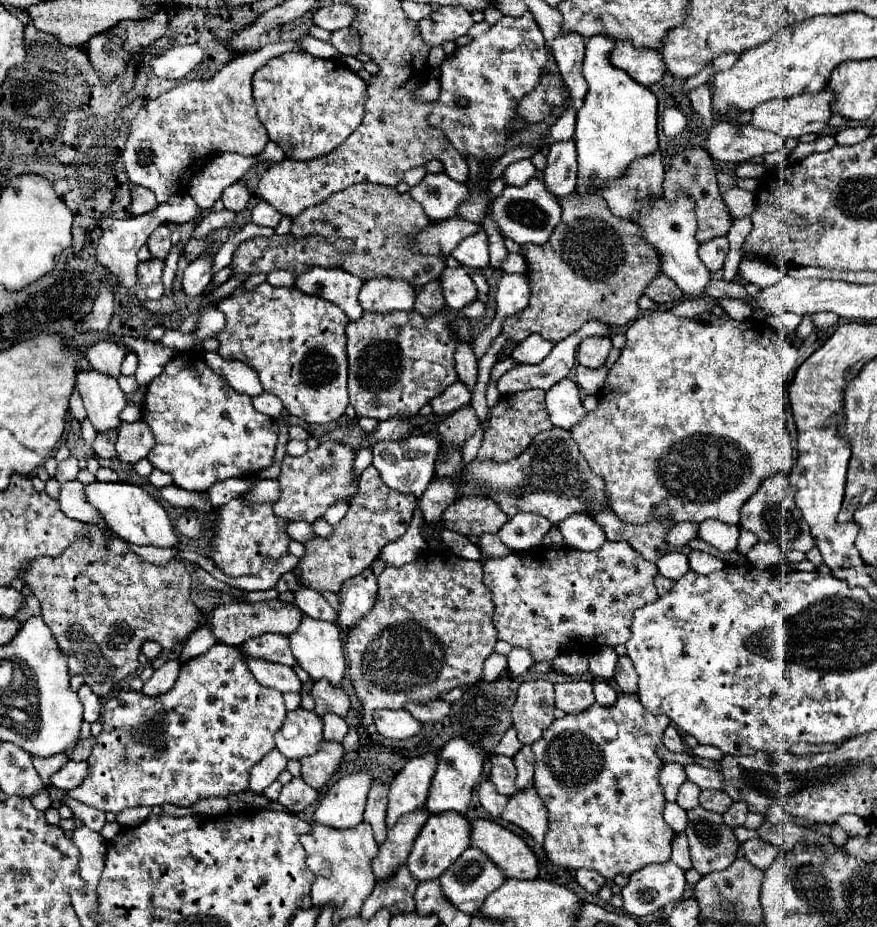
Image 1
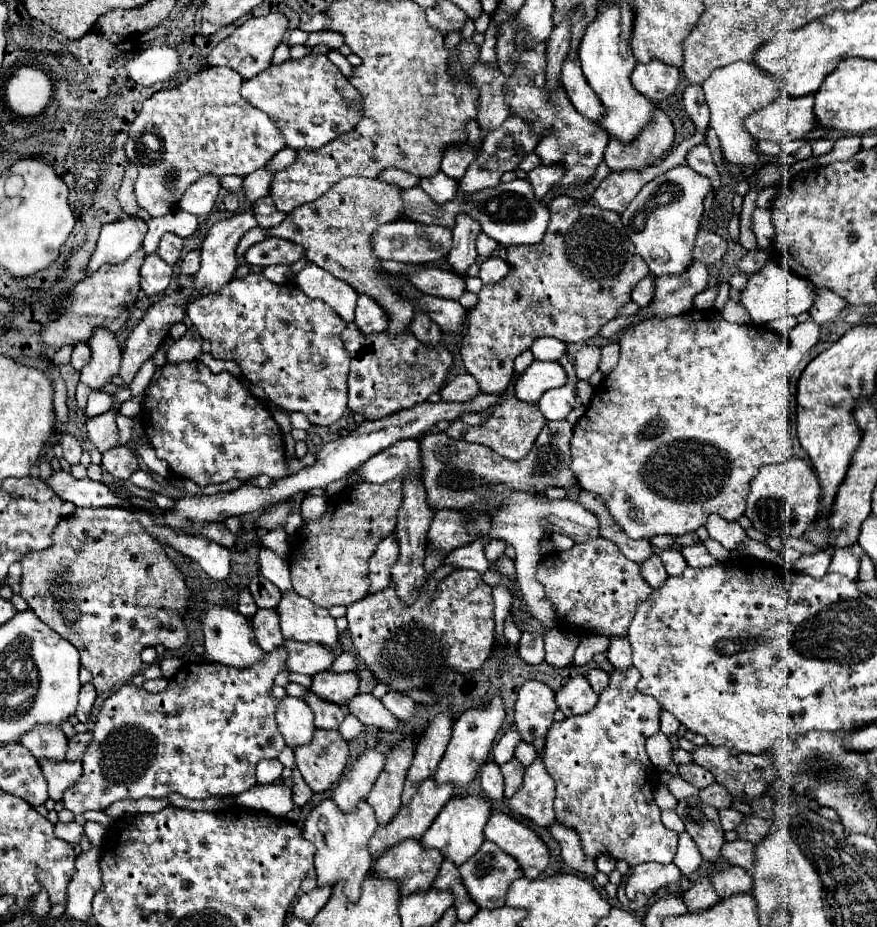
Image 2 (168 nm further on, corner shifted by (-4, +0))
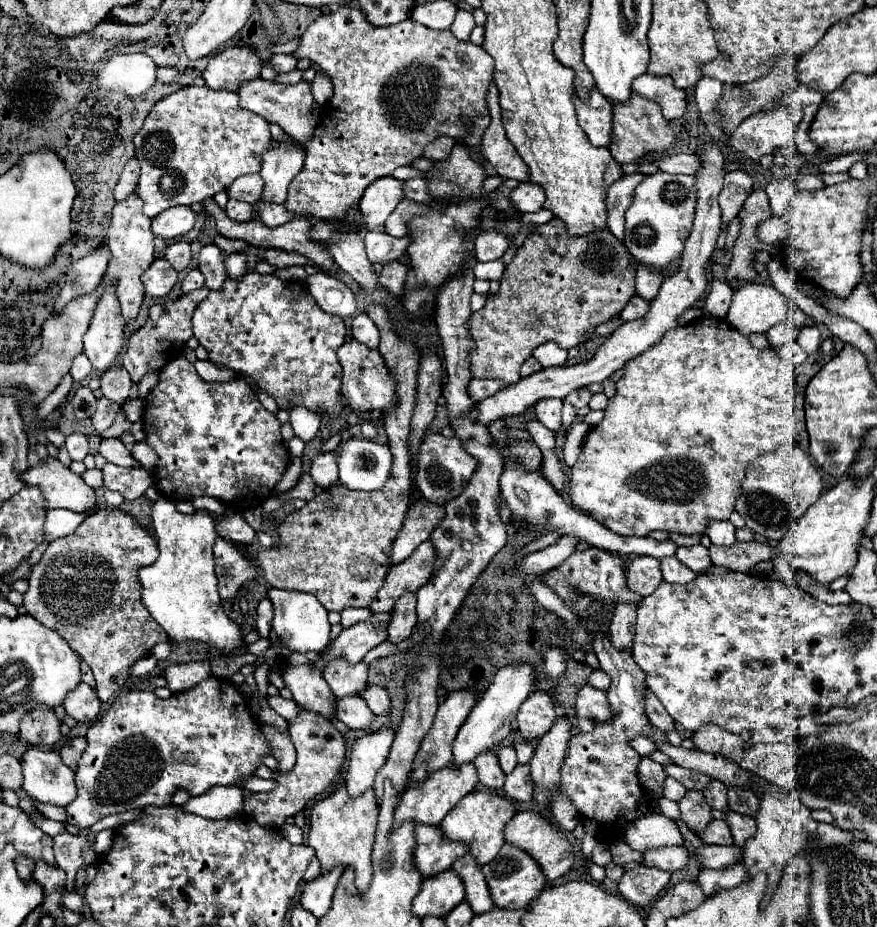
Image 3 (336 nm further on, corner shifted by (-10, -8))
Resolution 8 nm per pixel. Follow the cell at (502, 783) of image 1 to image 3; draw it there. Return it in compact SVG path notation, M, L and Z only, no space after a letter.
M517 765L509 775L505 775L503 791L515 801L531 801L535 795L535 783L529 765Z

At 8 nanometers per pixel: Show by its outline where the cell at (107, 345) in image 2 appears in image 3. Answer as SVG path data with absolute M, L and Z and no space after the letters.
M107 285L83 339L85 355L95 371L107 371L121 353L125 339L123 327L125 319L121 317L121 307L115 297L115 285Z

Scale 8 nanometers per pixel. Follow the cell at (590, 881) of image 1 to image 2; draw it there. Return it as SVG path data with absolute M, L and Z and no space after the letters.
M557 823L551 827L551 833L553 833L555 841L561 845L561 857L563 857L563 861L571 869L575 869L575 871L579 871L579 873L583 873L587 877L595 877L595 873L597 873L595 861L587 859L581 853L581 845L577 841L577 833L573 833L571 829L561 829L561 825L557 825Z

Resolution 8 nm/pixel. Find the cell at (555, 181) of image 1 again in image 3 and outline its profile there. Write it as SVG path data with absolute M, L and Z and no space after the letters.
M521 183L517 189L513 189L509 193L509 197L521 213L539 211L543 207L543 201L545 201L543 189L539 185L531 185L531 183Z

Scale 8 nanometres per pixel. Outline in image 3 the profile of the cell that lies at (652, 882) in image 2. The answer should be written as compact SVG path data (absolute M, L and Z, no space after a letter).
M639 865L623 873L617 889L631 905L645 907L653 897L657 897L669 885L669 877L671 875L663 869Z

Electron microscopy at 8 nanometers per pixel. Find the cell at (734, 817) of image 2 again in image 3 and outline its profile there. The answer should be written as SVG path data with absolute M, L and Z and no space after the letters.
M721 819L709 821L709 825L703 831L695 831L695 835L709 845L733 845L731 831L727 829L727 823Z

